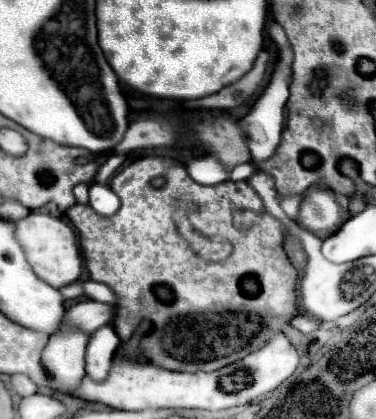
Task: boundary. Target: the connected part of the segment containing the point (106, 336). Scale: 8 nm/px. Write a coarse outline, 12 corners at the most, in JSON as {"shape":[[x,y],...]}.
{"shape":[[111,324],[92,333],[86,373],[94,381],[108,377],[120,337]]}

